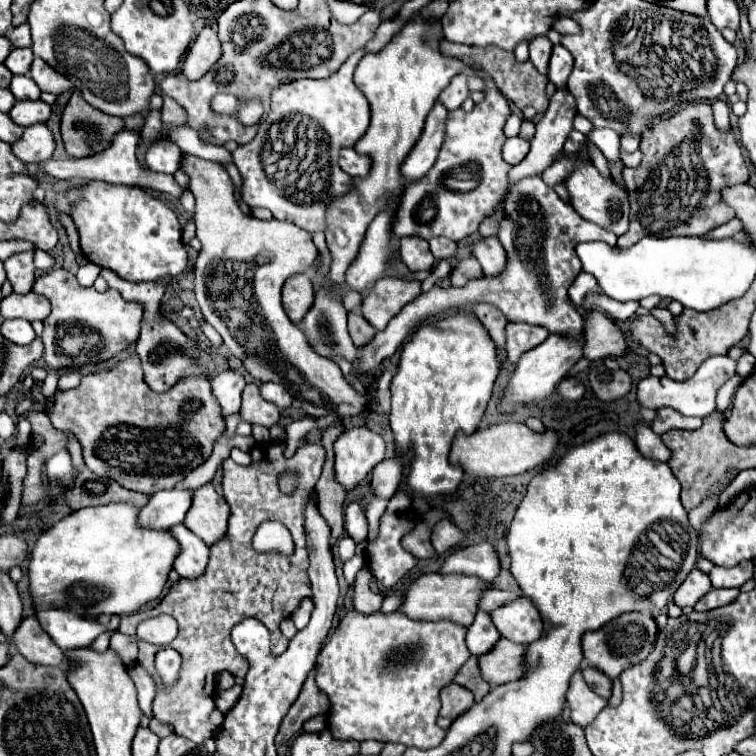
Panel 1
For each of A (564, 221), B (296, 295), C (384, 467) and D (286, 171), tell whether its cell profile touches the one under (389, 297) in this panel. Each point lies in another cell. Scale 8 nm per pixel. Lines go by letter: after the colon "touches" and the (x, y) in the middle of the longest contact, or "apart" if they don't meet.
A: touches (398, 313)
B: apart
C: apart
D: apart

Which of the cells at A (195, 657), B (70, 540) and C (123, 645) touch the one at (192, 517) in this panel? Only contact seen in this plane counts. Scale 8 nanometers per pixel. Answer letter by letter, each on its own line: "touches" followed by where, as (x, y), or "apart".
A: touches (226, 521)
B: touches (189, 507)
C: apart

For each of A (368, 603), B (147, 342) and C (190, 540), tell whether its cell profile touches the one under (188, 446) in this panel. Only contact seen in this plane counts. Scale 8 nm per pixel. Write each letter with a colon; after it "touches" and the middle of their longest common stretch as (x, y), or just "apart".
A: apart
B: touches (168, 389)
C: apart

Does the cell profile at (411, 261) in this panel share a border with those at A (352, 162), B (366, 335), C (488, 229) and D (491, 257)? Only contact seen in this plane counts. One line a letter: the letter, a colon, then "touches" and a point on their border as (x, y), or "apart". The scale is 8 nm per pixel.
A: apart
B: apart
C: apart
D: apart

